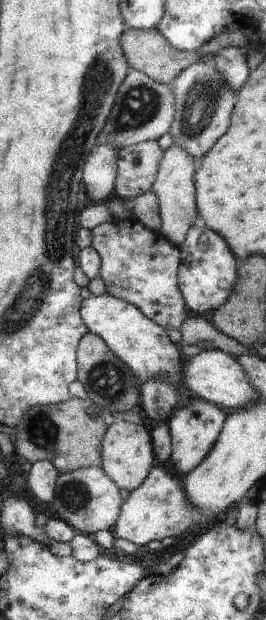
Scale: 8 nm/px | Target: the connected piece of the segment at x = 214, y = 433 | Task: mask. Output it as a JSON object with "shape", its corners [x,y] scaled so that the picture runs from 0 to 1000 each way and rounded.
{"shape":[[[737,642],[718,645],[711,653],[658,661],[628,676],[647,705],[647,744],[639,750],[692,771],[729,756],[741,756],[778,740],[797,724],[812,721],[861,666],[805,650],[774,648],[763,642]]]}

